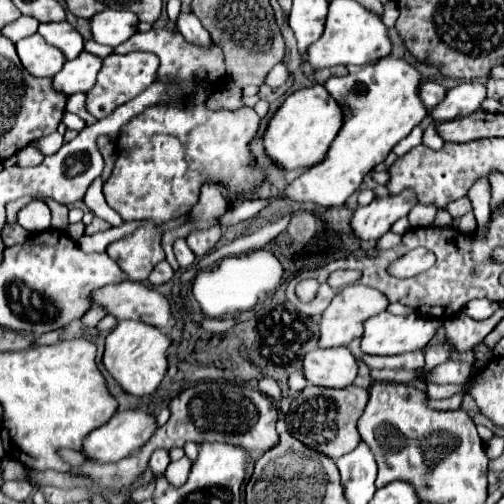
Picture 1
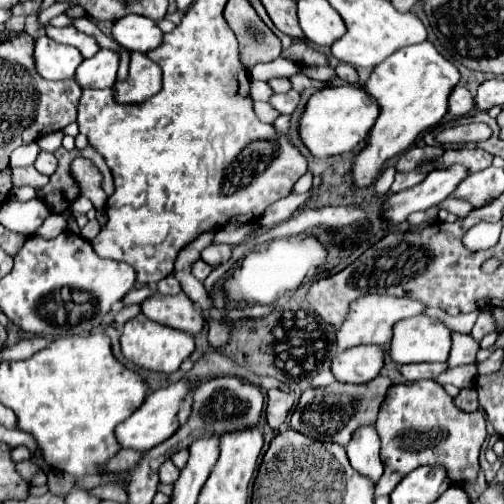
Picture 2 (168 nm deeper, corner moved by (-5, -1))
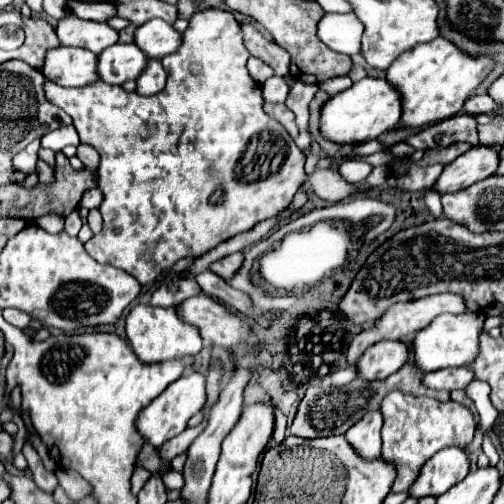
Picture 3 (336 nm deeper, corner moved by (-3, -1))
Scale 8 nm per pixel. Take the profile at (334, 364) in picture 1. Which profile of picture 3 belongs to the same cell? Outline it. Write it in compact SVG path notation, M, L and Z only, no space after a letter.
M379 341L363 351L357 359L355 369L357 375L365 381L385 379L387 375L395 373L407 361L409 347L403 341Z

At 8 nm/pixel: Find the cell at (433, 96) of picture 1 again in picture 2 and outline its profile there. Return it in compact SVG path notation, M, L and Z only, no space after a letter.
M455 87L449 101L449 113L455 117L465 117L475 111L475 95L465 87Z

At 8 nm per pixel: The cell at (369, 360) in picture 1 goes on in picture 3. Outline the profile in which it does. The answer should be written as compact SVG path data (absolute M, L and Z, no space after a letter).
M453 367L453 369L439 369L437 373L423 373L421 383L429 389L465 389L473 379L473 371L467 367Z

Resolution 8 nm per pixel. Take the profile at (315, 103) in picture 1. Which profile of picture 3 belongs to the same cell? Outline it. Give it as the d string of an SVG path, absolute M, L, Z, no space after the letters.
M365 77L353 83L349 89L325 101L325 105L321 107L319 131L327 141L333 141L337 145L357 145L377 139L381 133L397 127L399 117L401 117L399 93L389 89L389 83L385 79Z

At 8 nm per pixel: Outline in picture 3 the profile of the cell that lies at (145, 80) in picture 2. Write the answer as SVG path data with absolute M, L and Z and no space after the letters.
M149 59L149 65L145 65L141 77L137 77L137 93L139 95L155 95L165 87L167 73L159 59Z

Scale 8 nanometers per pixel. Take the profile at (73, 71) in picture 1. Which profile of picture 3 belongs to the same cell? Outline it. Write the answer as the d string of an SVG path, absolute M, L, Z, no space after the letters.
M117 43L97 55L97 77L111 85L123 85L129 79L137 79L147 63L145 53L129 43Z

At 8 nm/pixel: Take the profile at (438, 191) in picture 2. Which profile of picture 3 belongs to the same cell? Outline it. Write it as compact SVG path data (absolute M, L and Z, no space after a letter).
M499 145L493 147L473 147L459 155L455 161L445 165L441 177L435 181L433 189L441 195L461 191L485 177L491 177L499 163Z

